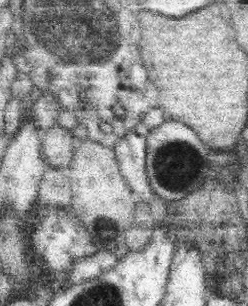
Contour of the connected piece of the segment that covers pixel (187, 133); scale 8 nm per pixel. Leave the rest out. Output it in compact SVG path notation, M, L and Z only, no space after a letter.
M163 121L145 135L145 171L149 185L161 198L168 202L180 201L185 195L201 187L207 171L207 145L195 135L189 125L181 121Z

